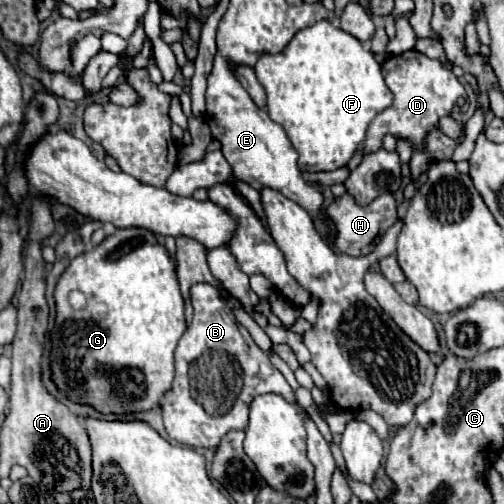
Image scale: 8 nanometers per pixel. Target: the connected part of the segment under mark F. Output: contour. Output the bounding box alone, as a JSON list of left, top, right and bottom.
[254,21,392,171]

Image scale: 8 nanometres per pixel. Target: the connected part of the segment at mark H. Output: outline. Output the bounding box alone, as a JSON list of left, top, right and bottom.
[326,191,396,257]

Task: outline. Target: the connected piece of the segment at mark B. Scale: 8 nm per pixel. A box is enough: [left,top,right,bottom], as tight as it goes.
[160,283,296,447]

